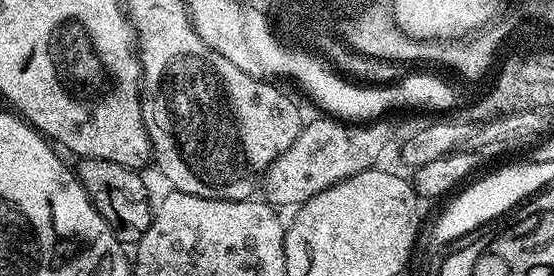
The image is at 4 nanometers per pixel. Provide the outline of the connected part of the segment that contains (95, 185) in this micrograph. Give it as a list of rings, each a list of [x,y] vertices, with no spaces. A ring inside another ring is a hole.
[[[83,158],[78,161],[77,175],[83,183],[83,189],[89,194],[93,206],[109,222],[109,226],[117,234],[117,238],[125,246],[138,244],[139,239],[149,230],[153,215],[153,200],[147,193],[147,184],[134,168],[126,168],[117,162],[109,162],[101,158],[92,160]]]

